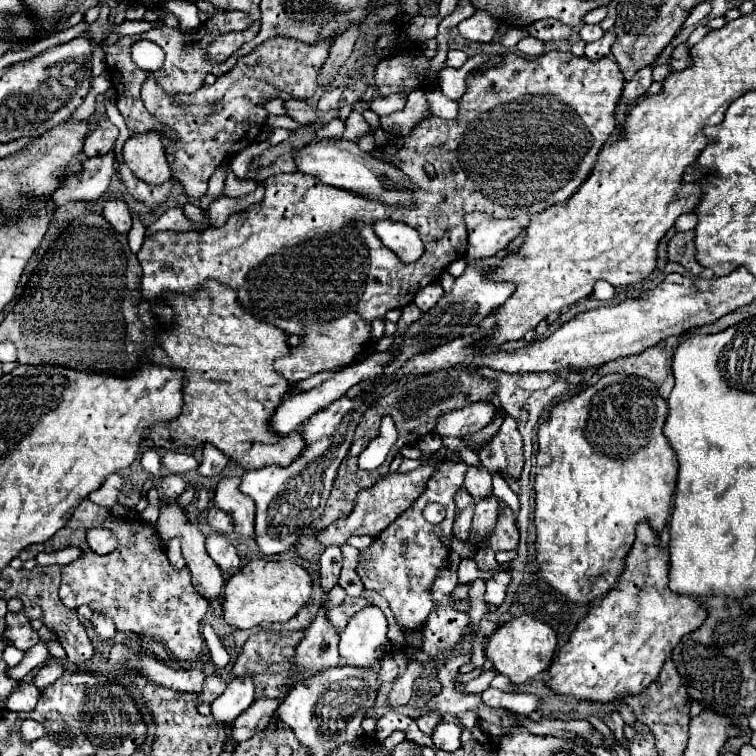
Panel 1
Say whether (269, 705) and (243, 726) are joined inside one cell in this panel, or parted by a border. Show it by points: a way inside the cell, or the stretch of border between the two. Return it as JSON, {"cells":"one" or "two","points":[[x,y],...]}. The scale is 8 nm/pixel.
{"cells":"one","points":[[253,715]]}

